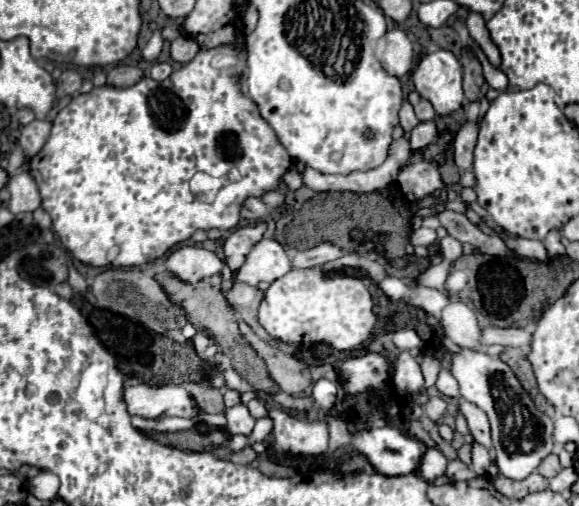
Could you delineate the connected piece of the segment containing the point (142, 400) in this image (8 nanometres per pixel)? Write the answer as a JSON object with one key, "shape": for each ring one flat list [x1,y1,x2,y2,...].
{"shape":[[138,382,124,390,124,404,130,416,142,416,150,420,162,420,166,416,194,418,200,414,192,396,176,384,154,388]]}

